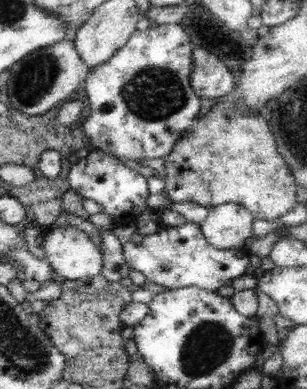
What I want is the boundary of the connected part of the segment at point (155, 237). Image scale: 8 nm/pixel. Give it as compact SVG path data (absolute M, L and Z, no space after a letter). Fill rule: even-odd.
M186 222L182 226L167 227L143 238L143 242L122 245L126 264L146 277L148 282L161 284L166 289L199 287L217 292L221 286L231 286L234 278L243 276L249 266L249 254L243 248L219 250L212 247L199 224Z

